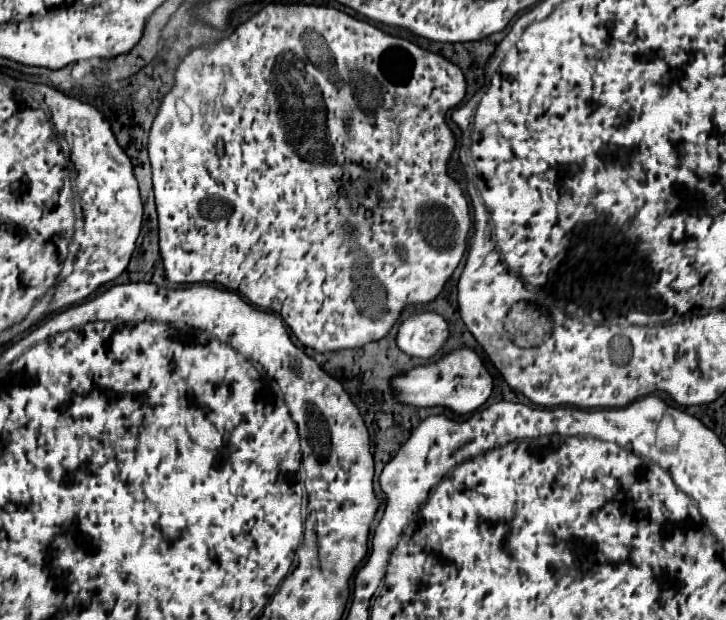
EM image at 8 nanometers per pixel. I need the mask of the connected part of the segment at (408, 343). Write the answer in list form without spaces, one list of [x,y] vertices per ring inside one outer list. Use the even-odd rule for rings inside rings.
[[[419,312],[407,316],[397,332],[397,346],[421,360],[431,360],[441,352],[449,338],[447,322],[435,312]]]

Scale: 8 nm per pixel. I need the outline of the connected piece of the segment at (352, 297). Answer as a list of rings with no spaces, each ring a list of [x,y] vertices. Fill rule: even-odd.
[[[269,2],[263,10],[259,10],[249,20],[239,24],[233,30],[233,34],[191,50],[183,58],[183,62],[175,68],[173,80],[175,80],[173,88],[163,96],[159,104],[147,142],[149,162],[153,170],[157,216],[159,216],[159,252],[169,282],[175,284],[197,282],[197,284],[217,284],[229,288],[261,310],[279,312],[283,322],[297,336],[297,340],[304,347],[312,348],[319,353],[362,347],[380,340],[388,334],[408,308],[425,306],[439,298],[447,280],[453,276],[453,272],[457,270],[459,262],[467,252],[468,239],[473,226],[470,204],[463,190],[463,180],[455,176],[449,168],[449,160],[457,140],[447,124],[447,114],[467,94],[467,80],[457,64],[453,64],[451,60],[447,60],[437,52],[419,48],[411,40],[391,36],[379,30],[377,26],[353,18],[337,8],[303,4],[303,2]],[[391,56],[395,56],[395,60],[407,56],[407,66],[403,66],[405,62],[391,62],[391,66],[341,66],[341,72],[323,72],[323,60],[391,60]],[[313,68],[317,68],[321,74],[315,72]],[[345,162],[361,164],[371,172],[363,172],[357,182],[347,182],[347,176],[341,170]],[[341,188],[347,190],[351,196],[339,198],[337,192]],[[229,246],[235,246],[233,258]]]

